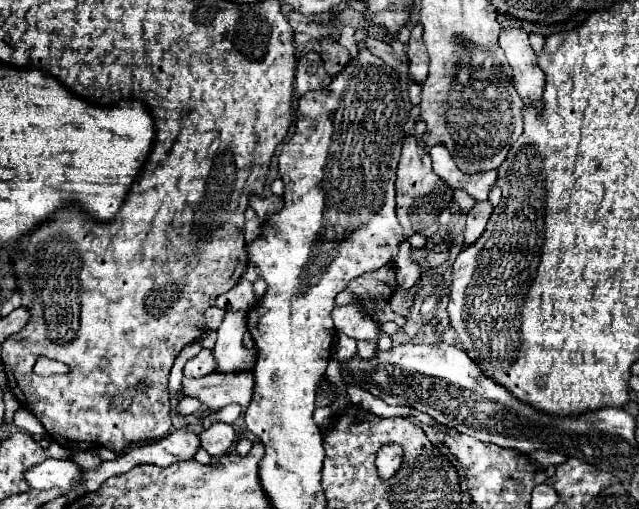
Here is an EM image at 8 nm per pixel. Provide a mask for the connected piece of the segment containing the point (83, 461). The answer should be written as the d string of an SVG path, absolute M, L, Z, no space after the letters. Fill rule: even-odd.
M76 451L72 455L73 460L83 469L93 469L98 467L102 460L90 451Z

